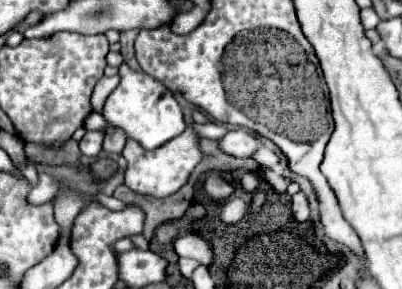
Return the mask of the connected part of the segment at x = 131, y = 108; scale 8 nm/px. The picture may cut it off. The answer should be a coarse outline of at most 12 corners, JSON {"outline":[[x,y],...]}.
{"outline":[[119,67],[103,116],[155,150],[185,130],[173,92]]}

